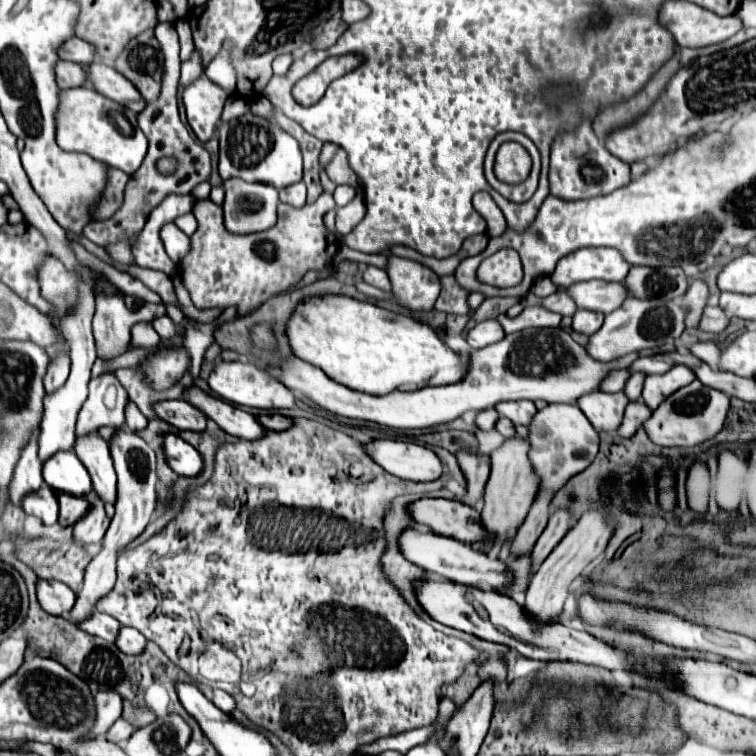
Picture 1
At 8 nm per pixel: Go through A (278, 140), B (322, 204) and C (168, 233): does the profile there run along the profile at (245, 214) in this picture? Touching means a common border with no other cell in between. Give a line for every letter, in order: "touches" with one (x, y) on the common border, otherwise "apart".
A: touches (253, 182)
B: touches (251, 232)
C: apart

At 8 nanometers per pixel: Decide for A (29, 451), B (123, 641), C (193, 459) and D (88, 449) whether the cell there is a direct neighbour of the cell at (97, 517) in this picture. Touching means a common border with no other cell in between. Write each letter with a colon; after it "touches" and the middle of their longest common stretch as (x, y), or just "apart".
A: apart
B: apart
C: apart
D: touches (98, 495)

